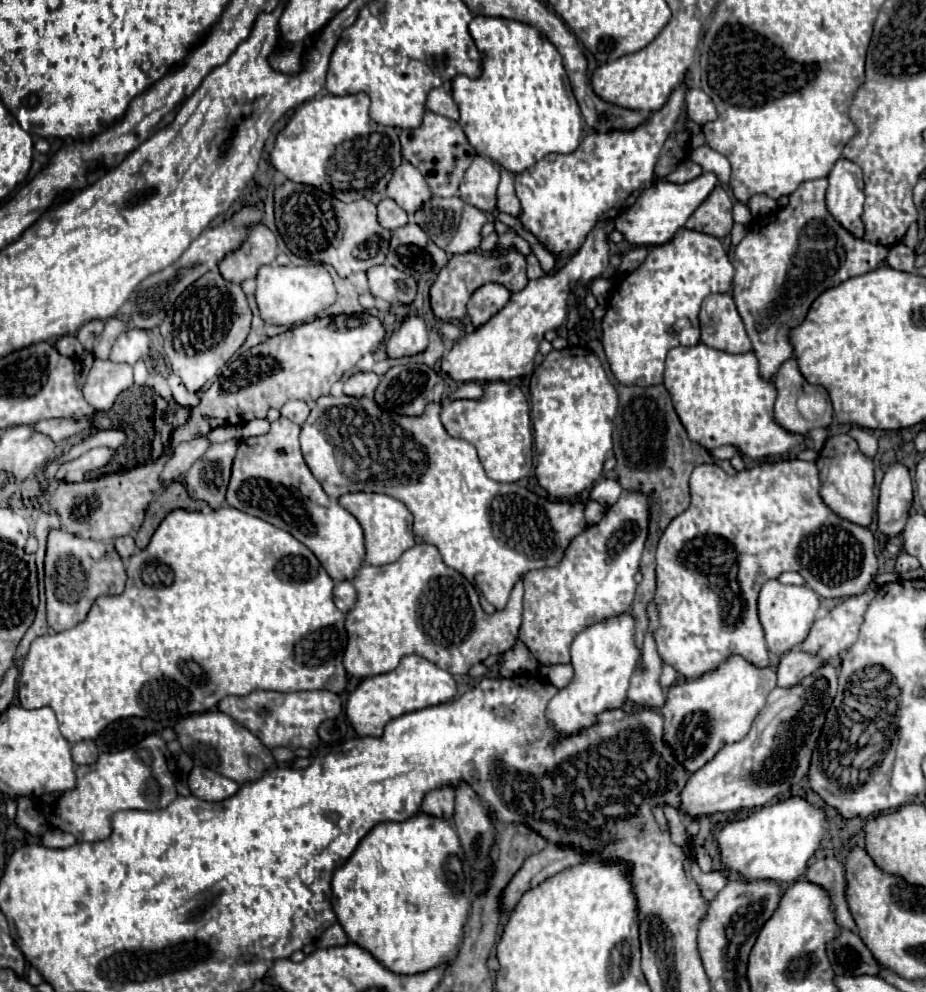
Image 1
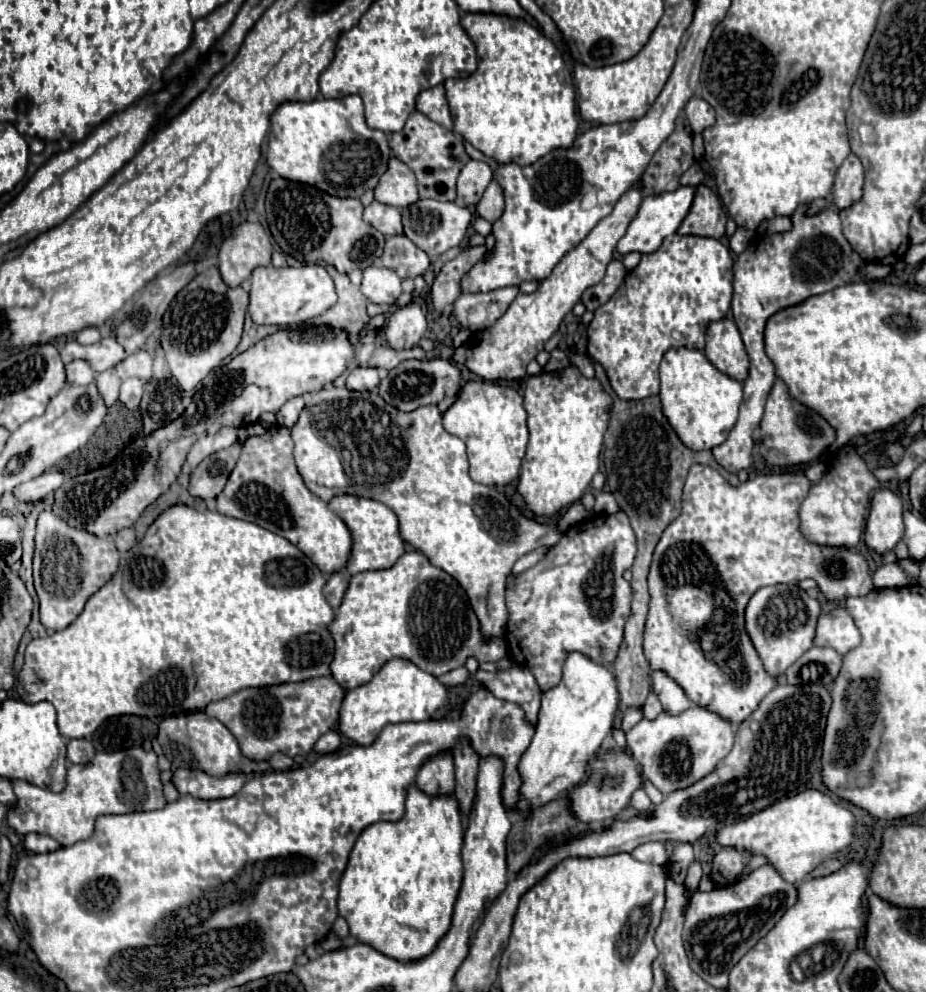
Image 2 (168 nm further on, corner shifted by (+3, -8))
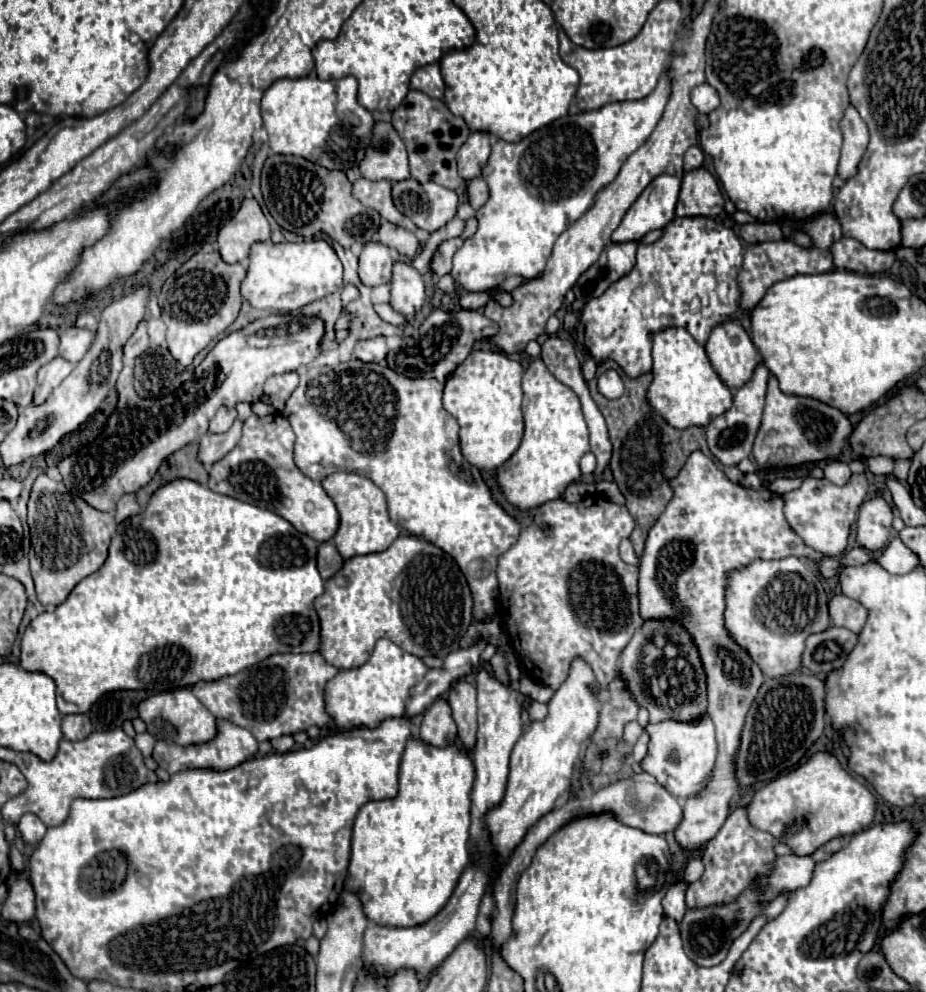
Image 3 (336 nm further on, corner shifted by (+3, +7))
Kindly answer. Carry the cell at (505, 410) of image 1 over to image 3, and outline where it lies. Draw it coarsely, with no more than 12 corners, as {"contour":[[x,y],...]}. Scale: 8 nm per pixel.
{"contour":[[477,350],[443,408],[461,452],[501,468],[523,438],[523,368]]}

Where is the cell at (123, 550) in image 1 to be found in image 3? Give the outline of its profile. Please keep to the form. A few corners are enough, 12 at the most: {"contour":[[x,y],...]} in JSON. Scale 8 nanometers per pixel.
{"contour":[[135,496],[117,502],[115,520],[121,524],[141,512]]}

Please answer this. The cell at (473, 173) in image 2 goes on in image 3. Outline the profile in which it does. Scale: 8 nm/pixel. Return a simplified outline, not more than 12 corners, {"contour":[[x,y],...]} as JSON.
{"contour":[[473,132],[457,152],[459,176],[481,176],[491,152],[487,132]]}

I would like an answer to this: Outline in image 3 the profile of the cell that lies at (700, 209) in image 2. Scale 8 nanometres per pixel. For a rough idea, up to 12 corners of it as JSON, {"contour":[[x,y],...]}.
{"contour":[[705,168],[685,172],[677,216],[723,214],[723,196]]}

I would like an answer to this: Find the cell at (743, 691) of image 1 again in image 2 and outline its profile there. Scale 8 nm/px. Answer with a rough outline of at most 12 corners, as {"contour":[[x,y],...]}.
{"contour":[[703,707],[627,733],[663,793],[691,787],[731,751],[735,727]]}

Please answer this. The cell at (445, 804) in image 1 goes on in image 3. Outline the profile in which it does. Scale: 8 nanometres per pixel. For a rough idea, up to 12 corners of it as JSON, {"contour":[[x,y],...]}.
{"contour":[[445,700],[425,712],[419,740],[429,746],[451,746],[457,726]]}

